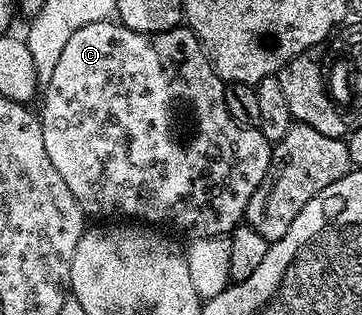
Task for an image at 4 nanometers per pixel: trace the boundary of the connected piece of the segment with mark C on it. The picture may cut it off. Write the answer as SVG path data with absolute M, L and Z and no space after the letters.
M113 20L91 22L83 26L83 30L75 30L75 34L71 34L63 54L59 54L59 63L55 65L51 78L44 81L43 95L40 97L41 108L39 107L43 146L47 146L47 154L51 157L55 170L59 170L59 178L67 182L67 190L75 194L75 202L79 202L86 217L128 218L130 221L144 222L149 226L160 226L174 233L190 232L188 235L193 238L232 233L233 229L244 221L247 202L251 202L251 194L255 194L259 182L263 182L267 174L273 149L257 127L240 124L238 120L231 118L225 105L225 85L226 81L213 69L213 64L205 55L201 43L197 41L196 34L187 26L178 26L166 32L136 32Z

